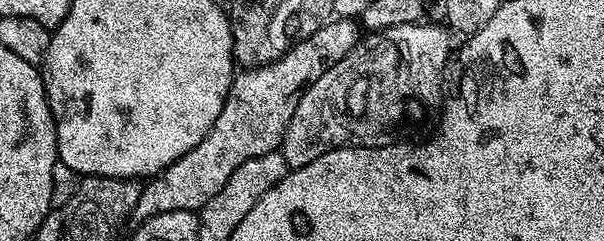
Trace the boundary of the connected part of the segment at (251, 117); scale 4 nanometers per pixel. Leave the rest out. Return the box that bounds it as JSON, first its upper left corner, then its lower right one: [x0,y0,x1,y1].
[134,17,361,223]

